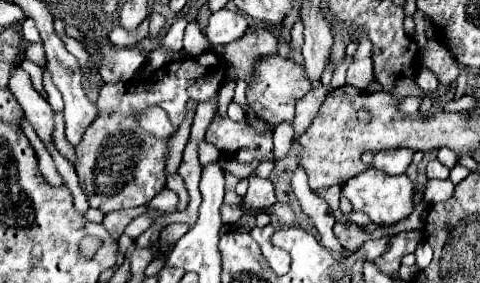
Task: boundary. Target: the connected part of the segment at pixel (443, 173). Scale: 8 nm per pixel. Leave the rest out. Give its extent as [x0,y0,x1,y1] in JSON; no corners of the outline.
[427,160,449,178]

